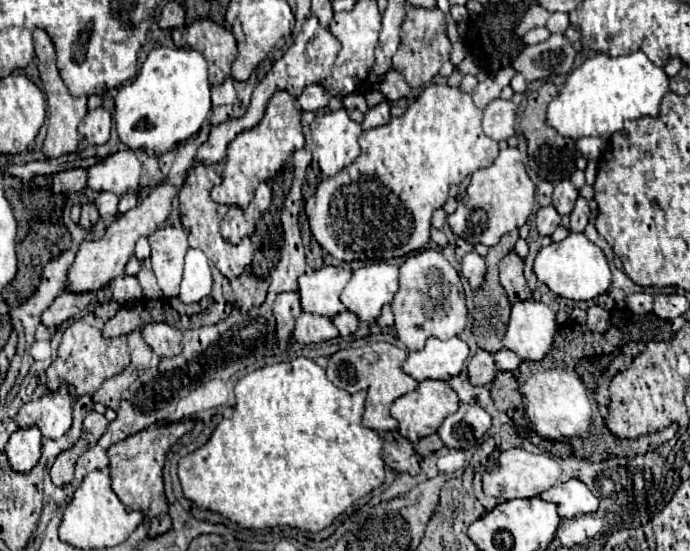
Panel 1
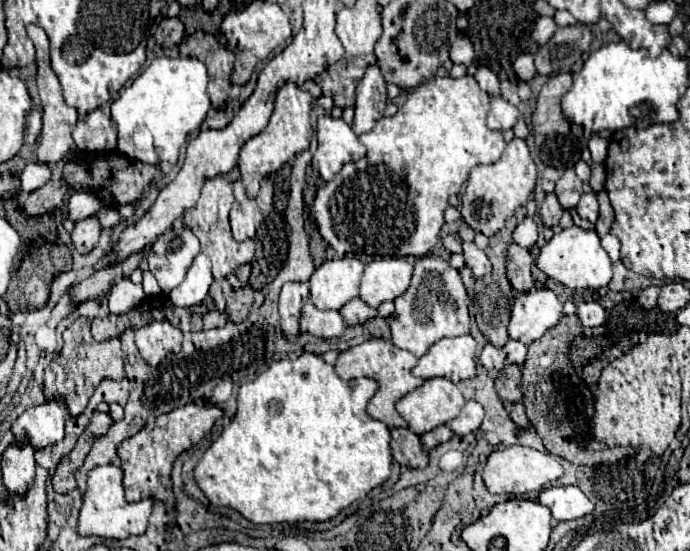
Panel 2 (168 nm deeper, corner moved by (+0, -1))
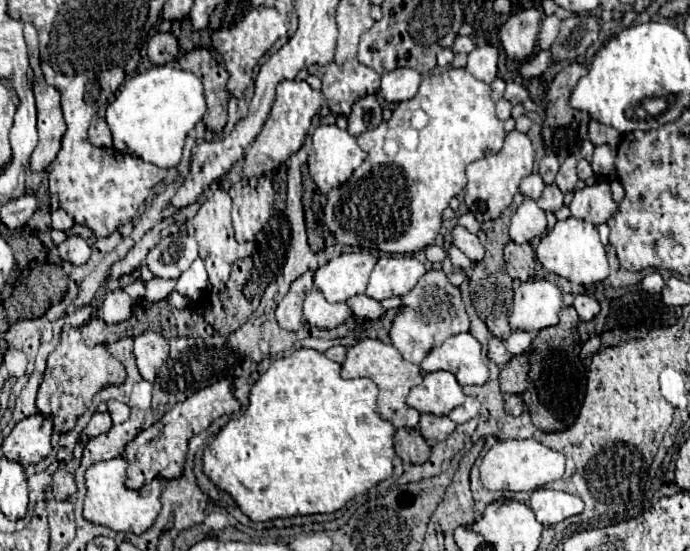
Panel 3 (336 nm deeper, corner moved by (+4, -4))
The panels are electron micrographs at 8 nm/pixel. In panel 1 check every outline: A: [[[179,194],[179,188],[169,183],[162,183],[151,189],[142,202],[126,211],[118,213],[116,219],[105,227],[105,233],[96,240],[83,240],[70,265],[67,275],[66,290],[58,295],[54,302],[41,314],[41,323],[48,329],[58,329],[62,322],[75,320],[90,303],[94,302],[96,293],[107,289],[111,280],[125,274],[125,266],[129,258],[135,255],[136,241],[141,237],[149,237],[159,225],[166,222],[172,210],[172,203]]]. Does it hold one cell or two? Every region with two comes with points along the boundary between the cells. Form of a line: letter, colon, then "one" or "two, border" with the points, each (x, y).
A: two, border (66, 290), (68, 289), (72, 292), (93, 291), (95, 293)

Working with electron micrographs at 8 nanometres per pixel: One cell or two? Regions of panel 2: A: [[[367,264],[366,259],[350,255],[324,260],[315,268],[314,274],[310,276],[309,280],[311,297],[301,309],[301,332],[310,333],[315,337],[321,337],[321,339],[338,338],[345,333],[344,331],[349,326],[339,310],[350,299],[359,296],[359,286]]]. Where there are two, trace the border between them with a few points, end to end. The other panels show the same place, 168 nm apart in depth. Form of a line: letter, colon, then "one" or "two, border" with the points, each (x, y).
A: two, border (309, 300), (319, 308), (338, 310)

